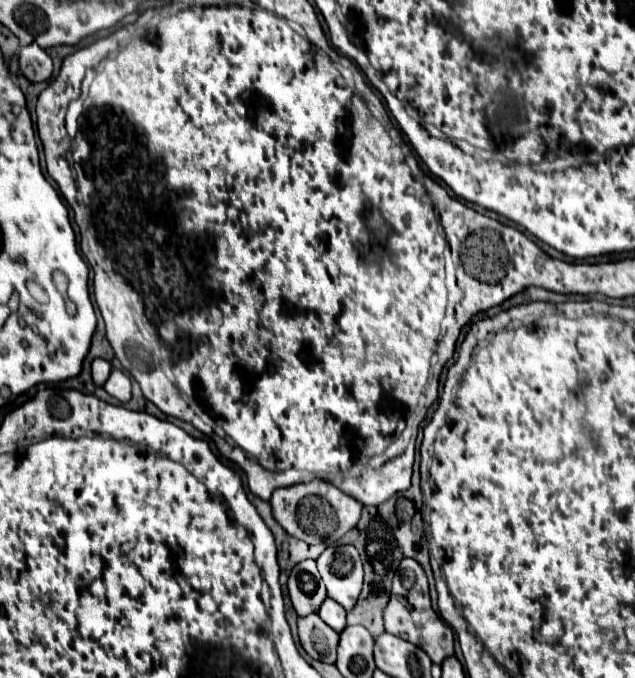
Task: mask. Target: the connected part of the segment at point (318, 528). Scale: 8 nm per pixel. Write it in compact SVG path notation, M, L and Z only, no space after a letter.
M313 480L307 484L293 484L287 488L279 488L273 492L271 500L269 500L271 508L273 508L273 516L275 520L283 526L283 530L307 544L319 544L325 542L327 546L337 544L337 540L347 534L355 522L361 516L361 504L347 496L345 492L341 492L339 488L335 488L329 482L323 480Z

